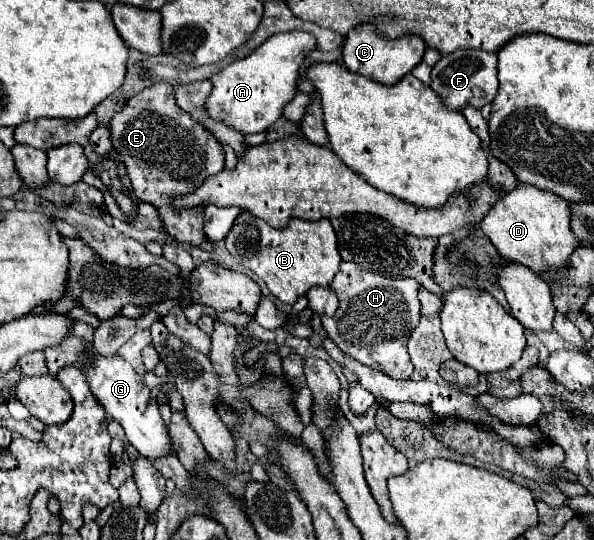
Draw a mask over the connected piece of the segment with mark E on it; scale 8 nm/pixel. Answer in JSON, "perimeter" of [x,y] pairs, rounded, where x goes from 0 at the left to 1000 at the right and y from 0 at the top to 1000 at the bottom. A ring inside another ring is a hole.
{"perimeter":[[[281,154],[254,157],[234,176],[221,180],[214,194],[194,209],[180,235],[187,243],[190,280],[207,298],[231,369],[254,376],[271,391],[281,435],[295,439],[301,450],[322,450],[352,461],[338,413],[342,380],[335,387],[318,387],[295,398],[285,365],[328,354],[328,346],[335,346],[348,328],[379,309],[379,291],[362,254],[332,224],[325,224],[318,209],[298,198],[291,165]]]}

